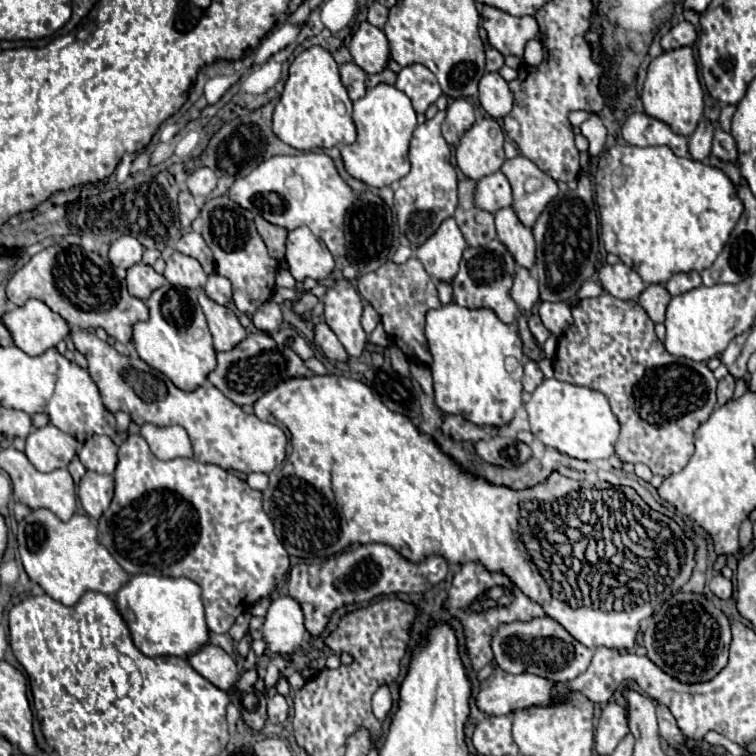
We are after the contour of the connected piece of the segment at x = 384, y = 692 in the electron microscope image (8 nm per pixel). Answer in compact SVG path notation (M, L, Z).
M380 687L380 689L374 693L374 697L372 697L372 709L374 709L374 715L376 715L380 721L386 719L386 715L388 715L390 709L392 709L392 697L390 697L388 687Z

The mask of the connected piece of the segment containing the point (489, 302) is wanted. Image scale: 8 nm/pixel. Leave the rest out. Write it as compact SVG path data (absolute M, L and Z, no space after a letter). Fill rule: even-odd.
M498 239L490 241L484 247L468 247L462 255L460 269L452 279L454 301L462 307L490 307L492 311L496 311L500 321L510 325L520 311L516 301L510 297L514 269L516 269L516 261Z

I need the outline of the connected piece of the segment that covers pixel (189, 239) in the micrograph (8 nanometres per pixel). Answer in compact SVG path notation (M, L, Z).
M186 233L180 237L180 241L176 243L176 251L188 255L188 257L194 257L200 261L202 269L206 273L214 273L214 259L212 259L212 251L208 251L208 245L204 243L202 235L200 233Z

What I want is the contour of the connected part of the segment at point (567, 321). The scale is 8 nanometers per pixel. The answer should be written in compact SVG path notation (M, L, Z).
M540 303L538 313L542 317L544 327L554 335L562 335L572 325L570 305L566 303Z

